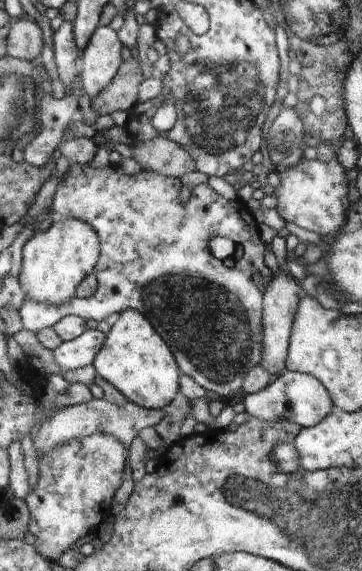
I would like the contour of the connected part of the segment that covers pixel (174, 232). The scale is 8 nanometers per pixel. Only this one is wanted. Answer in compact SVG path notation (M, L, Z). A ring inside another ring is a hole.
M88 163L85 165L72 165L66 173L66 176L63 176L63 179L57 186L51 208L53 209L52 212L55 216L77 218L87 222L90 226L94 227L96 234L99 235L99 250L102 256L99 258L97 267L98 286L96 292L88 298L74 296L70 301L66 301L64 304L60 305L49 302L36 302L32 299L25 298L19 308L19 315L23 328L35 333L43 328L53 327L68 315L78 315L85 321L96 320L96 322L100 322L101 320L106 320L106 318L110 316L118 316L123 310L136 309L151 321L151 325L155 327L158 333L163 337L164 342L167 342L167 345L171 347L180 370L186 376L192 377L199 385L202 385L207 390L210 397L226 399L240 394L247 374L251 372L254 365L260 365L263 360L262 296L265 296L268 283L272 278L272 272L270 272L270 268L266 268L266 264L264 264L266 245L260 240L260 234L258 234L259 223L256 222L253 212L248 209L247 203L239 198L232 199L231 201L222 198L220 194L214 192L214 190L210 188L208 183L202 183L196 186L191 192L190 198L182 203L178 198L181 185L180 179L177 179L176 177L159 175L152 171L141 170L138 174L128 175L120 170L120 165L114 166L114 164L111 163L104 168L97 168ZM217 236L233 240L236 248L238 248L238 254L235 256L235 263L232 266L226 266L221 260L212 256L208 241ZM254 273L258 273L259 275L253 282L251 275Z

